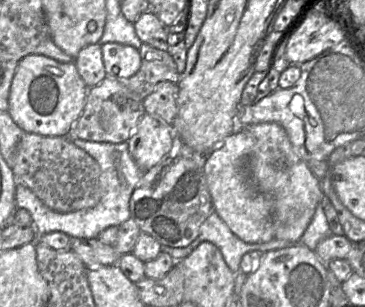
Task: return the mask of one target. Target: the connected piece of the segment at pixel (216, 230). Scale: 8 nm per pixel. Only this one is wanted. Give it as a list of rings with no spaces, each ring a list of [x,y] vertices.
[[[212,211],[202,224],[198,237],[189,246],[185,248],[162,246],[162,252],[170,255],[175,262],[181,261],[203,242],[210,242],[218,247],[224,261],[234,275],[239,273],[241,259],[246,253],[251,251],[266,253],[294,245],[288,241],[275,238],[266,243],[245,243],[232,233],[215,211]]]

